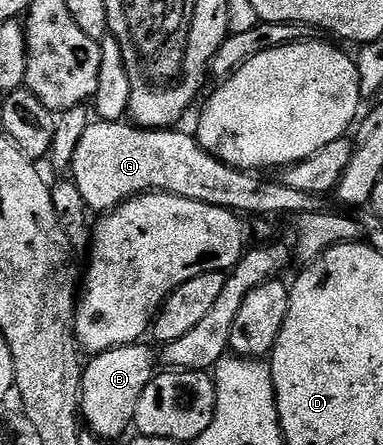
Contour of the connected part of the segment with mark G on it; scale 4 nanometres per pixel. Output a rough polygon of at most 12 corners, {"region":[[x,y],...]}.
{"region":[[90,122],[71,179],[88,211],[169,192],[246,217],[318,197],[224,164],[196,135]]}

